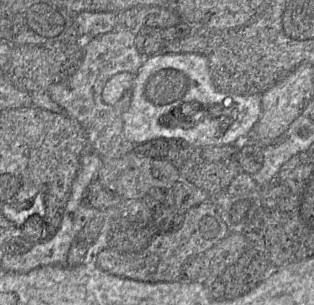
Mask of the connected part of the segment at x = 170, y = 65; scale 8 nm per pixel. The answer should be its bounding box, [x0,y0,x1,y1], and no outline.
[102,52,262,148]

